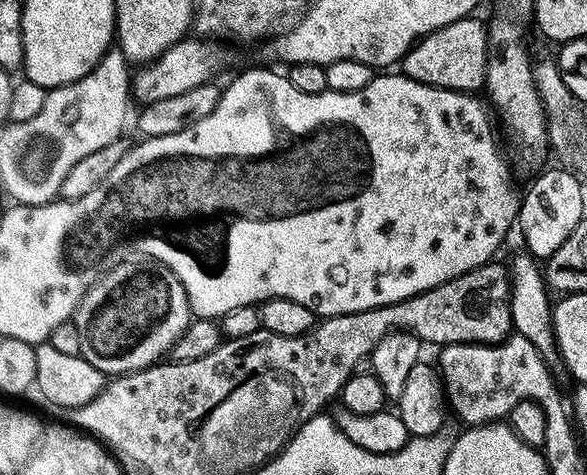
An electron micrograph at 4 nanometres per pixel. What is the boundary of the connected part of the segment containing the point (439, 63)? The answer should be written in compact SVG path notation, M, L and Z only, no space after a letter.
M477 16L460 18L413 43L399 63L400 73L411 80L444 90L477 92L485 83L485 69L489 62L487 26Z

